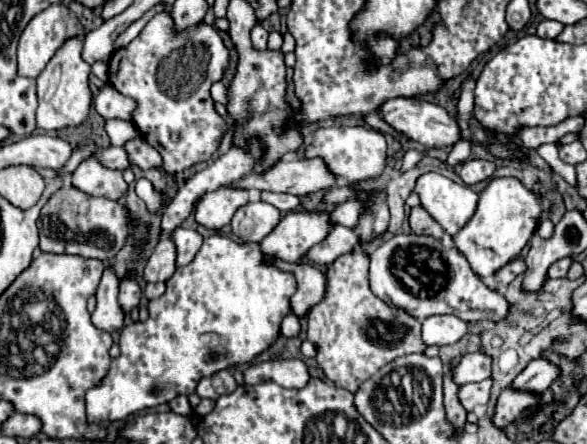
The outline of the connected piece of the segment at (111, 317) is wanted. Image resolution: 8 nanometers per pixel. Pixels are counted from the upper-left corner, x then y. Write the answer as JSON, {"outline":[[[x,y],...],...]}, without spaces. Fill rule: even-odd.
{"outline":[[[105,267],[101,283],[97,287],[97,307],[91,315],[91,321],[95,327],[109,333],[123,329],[125,321],[125,311],[117,301],[117,293],[119,293],[119,279],[113,267]]]}

